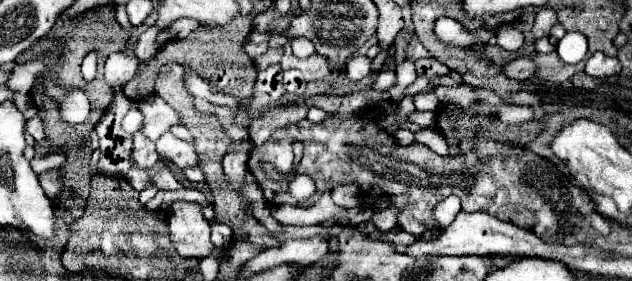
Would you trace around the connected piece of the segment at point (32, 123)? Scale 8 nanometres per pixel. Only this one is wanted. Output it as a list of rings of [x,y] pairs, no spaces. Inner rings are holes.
[[[34,115],[28,123],[26,123],[26,131],[36,139],[36,141],[40,141],[40,139],[44,139],[44,125],[42,125],[42,119],[40,119],[40,115]]]

